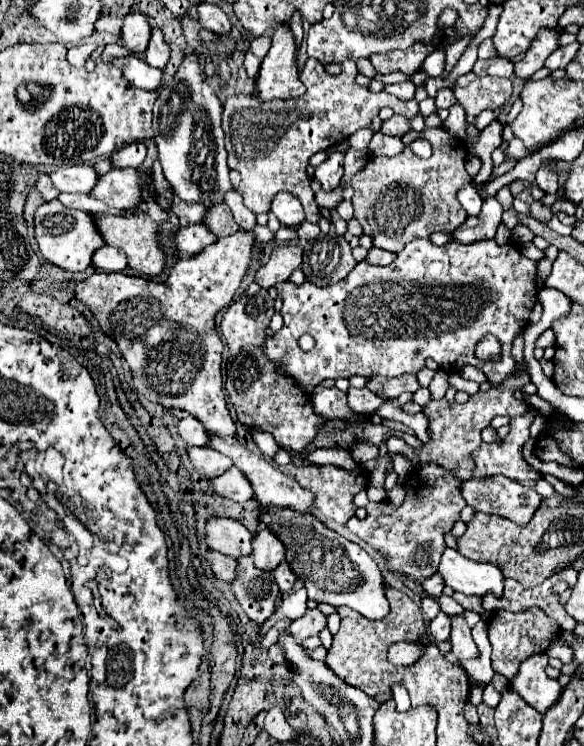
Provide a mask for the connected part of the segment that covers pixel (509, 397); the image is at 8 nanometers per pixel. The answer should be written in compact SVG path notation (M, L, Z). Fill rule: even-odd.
M521 331L515 339L513 339L513 359L515 359L515 373L511 377L507 377L505 381L501 381L497 387L491 387L489 391L485 393L475 393L467 403L459 405L447 405L445 399L439 399L439 401L431 401L429 405L423 407L423 411L429 415L429 429L431 429L431 443L425 445L425 449L413 449L409 447L403 439L397 439L397 437L391 437L387 439L387 455L389 455L389 461L387 461L387 471L393 469L393 457L395 455L401 455L405 459L409 459L413 463L413 467L421 467L425 463L437 463L441 465L447 473L453 473L455 477L467 481L471 475L473 475L473 469L475 469L475 461L471 457L471 453L475 449L481 447L481 431L485 427L491 425L493 417L497 415L507 415L507 417L513 417L513 415L521 415L523 411L523 401L515 399L513 393L518 389L521 389L527 383L531 383L531 377L529 373L525 371L525 363L523 363L523 335L525 331Z

